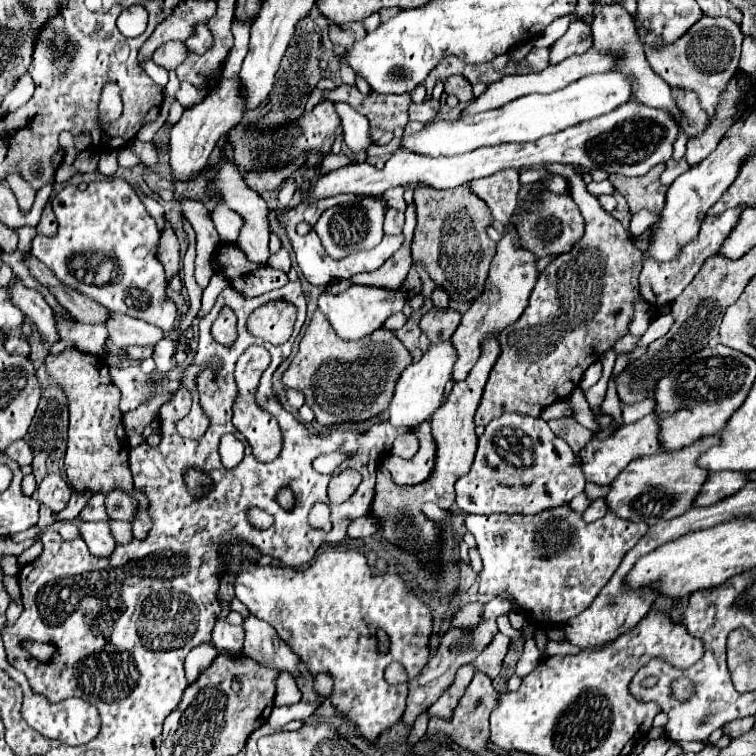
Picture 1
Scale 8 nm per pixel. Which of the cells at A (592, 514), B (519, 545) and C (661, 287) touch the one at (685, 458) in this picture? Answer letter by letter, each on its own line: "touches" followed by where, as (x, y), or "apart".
A: touches (607, 503)
B: touches (628, 519)
C: apart

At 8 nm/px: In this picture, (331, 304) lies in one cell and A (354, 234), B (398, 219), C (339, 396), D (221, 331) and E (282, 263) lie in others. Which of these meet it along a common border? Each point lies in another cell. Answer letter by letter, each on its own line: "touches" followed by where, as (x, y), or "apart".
A: apart
B: apart
C: touches (339, 335)
D: apart
E: apart

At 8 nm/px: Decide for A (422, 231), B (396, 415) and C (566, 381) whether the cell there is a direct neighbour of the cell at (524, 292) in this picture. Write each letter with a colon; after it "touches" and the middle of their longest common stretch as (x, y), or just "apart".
A: touches (487, 273)
B: touches (456, 358)
C: touches (525, 307)

